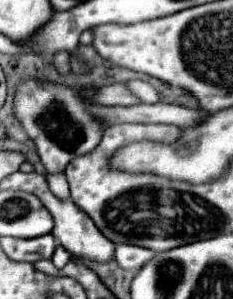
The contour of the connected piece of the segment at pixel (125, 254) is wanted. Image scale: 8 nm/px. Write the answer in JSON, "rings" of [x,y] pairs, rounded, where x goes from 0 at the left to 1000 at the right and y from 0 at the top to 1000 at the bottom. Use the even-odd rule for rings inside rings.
{"rings":[[[511,816],[494,836],[494,870],[528,903],[562,903],[588,910],[605,903],[614,883],[631,883],[648,863],[665,856],[657,836],[605,829],[605,823],[571,823],[571,816]]]}

